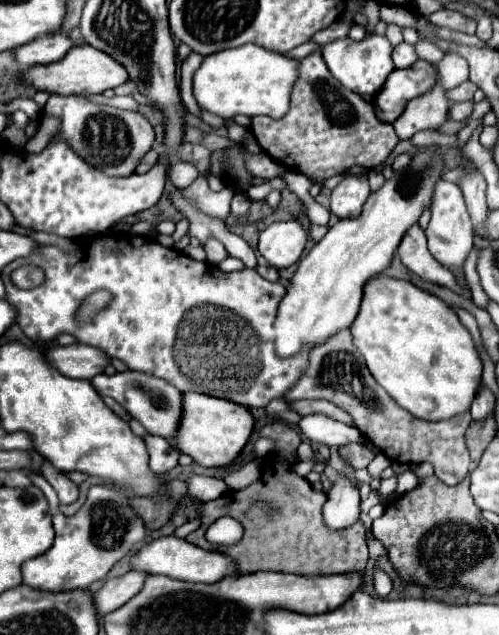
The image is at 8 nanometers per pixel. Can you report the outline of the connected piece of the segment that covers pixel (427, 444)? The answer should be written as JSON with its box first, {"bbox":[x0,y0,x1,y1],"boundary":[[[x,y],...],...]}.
{"bbox":[285,327,471,485],"boundary":[[[349,327],[337,331],[325,343],[311,349],[307,371],[303,373],[299,383],[285,395],[285,399],[327,399],[335,403],[337,407],[353,415],[357,429],[371,443],[375,443],[379,451],[385,453],[393,463],[431,463],[435,475],[447,485],[461,483],[469,473],[469,451],[465,447],[465,431],[471,423],[471,415],[467,413],[441,423],[429,423],[407,413],[377,385],[361,353],[351,341]]]}

